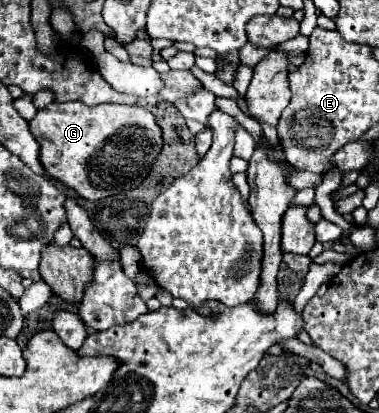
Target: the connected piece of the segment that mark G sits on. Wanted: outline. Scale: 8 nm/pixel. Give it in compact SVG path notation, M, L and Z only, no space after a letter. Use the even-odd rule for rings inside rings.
M79 101L51 103L43 111L37 111L37 115L29 121L29 129L39 143L39 161L43 163L45 173L89 201L135 189L145 179L145 175L149 175L151 163L161 151L161 131L155 123L155 117L147 109L135 105L103 103L99 107L87 107Z

